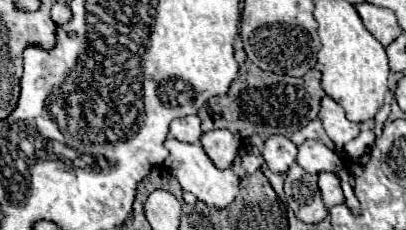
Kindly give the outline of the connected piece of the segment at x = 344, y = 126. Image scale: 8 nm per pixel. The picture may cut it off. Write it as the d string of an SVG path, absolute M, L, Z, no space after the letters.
M323 97L321 99L319 119L323 121L325 133L329 135L329 139L333 141L333 145L335 145L337 151L341 151L345 143L353 141L359 135L359 125L351 123L345 117L343 107L339 103L335 103L331 97Z

